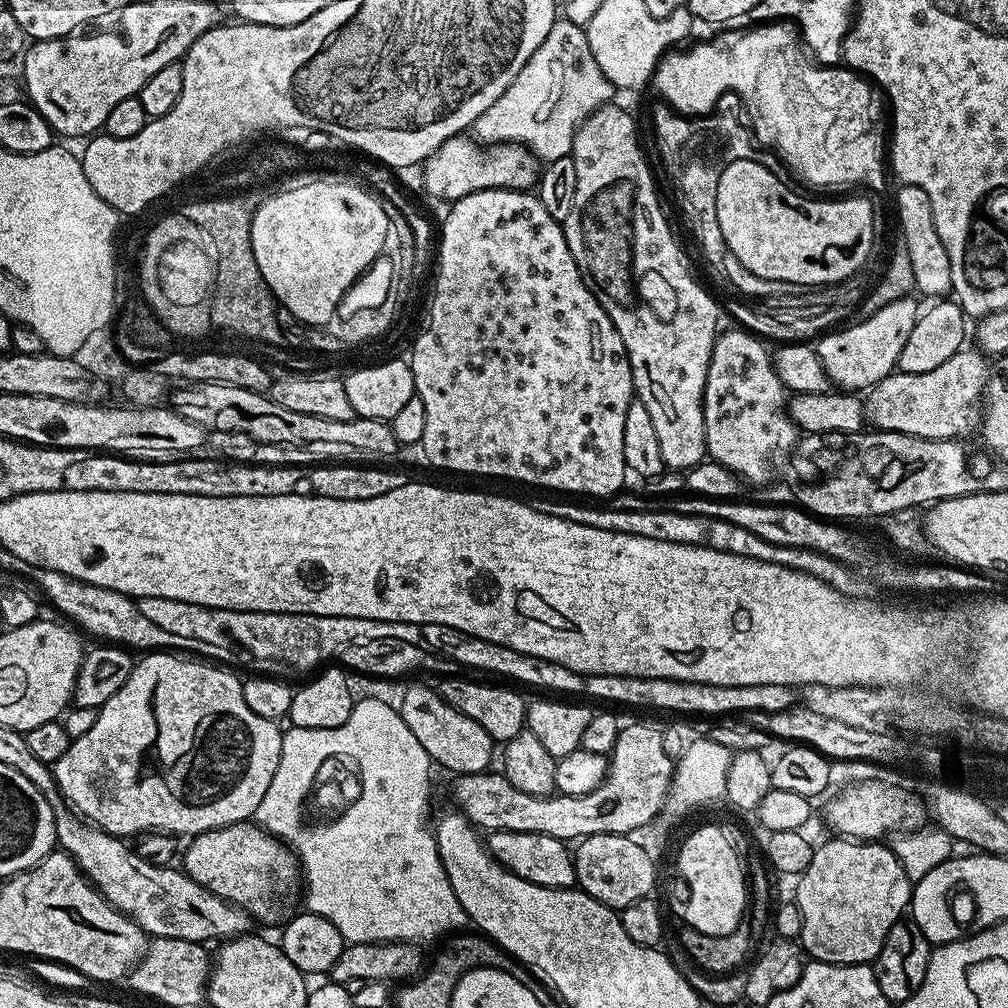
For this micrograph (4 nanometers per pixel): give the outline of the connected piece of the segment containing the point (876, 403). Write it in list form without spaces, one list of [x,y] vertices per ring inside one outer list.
[[[971,351],[955,352],[942,366],[926,370],[926,374],[897,370],[882,378],[863,397],[865,421],[881,432],[901,432],[927,440],[968,438],[981,427],[982,412],[976,409],[976,403],[981,403],[989,383],[987,359],[979,351]]]

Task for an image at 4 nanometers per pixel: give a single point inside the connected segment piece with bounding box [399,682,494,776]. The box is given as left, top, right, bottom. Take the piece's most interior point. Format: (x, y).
(450, 739)

